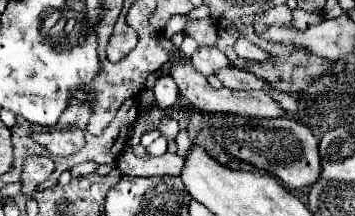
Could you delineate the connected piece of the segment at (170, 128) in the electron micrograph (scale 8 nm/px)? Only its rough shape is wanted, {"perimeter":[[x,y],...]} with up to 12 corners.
{"perimeter":[[163,118],[159,132],[165,138],[175,138],[179,124],[173,118]]}

